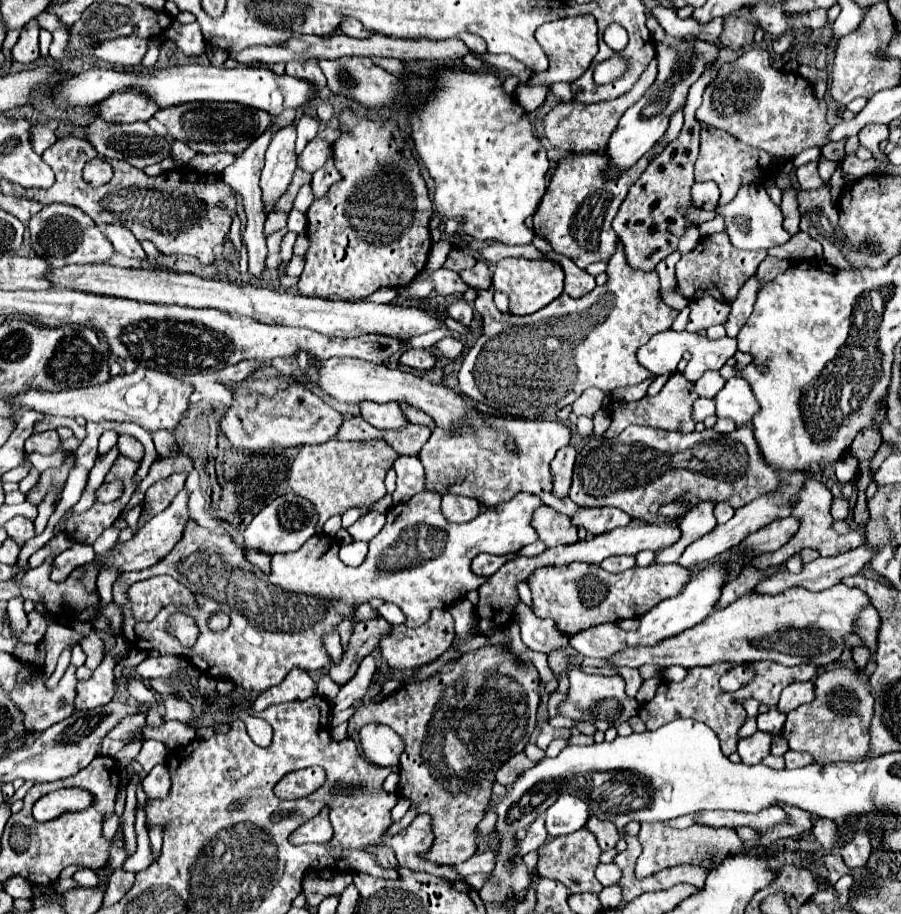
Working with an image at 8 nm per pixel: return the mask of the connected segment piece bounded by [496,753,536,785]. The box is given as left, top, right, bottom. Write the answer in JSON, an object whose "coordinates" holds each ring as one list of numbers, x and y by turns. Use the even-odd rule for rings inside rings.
{"coordinates":[[518,753,512,757,512,761,506,761,500,769,496,772,496,781,500,785,508,785,508,783,514,783,518,779,518,775,522,775,524,769,528,767,534,767,536,763,530,761,528,757,524,757,524,753]]}

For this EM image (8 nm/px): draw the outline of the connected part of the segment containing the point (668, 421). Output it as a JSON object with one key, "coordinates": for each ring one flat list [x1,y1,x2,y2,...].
{"coordinates":[[674,373,668,383,662,387,662,391,654,397,644,397,634,403,624,403,612,413,612,423,604,437,616,437,620,435,628,425,644,425,644,427,656,427,666,431,694,431,694,419,692,419,692,405,698,399,698,393,694,391,694,385,684,379,684,375]]}

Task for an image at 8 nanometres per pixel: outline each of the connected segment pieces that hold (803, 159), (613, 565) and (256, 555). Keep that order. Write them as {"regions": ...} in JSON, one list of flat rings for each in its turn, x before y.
{"regions":[[[815,147,804,150,792,160,793,167,797,169,802,165,817,159,819,156,820,149,815,149]],[[608,557,604,563,600,563,600,567,610,573,622,573,626,569,636,567,636,557]],[[247,548,246,550,246,557,250,563,260,568,263,573,270,572,270,555,249,548]]]}

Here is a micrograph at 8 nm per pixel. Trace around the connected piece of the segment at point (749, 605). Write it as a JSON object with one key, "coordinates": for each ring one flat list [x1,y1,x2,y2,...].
{"coordinates":[[844,583,818,593,804,587,792,587,778,595,750,591,728,607,712,611,704,623,698,623,696,627,690,627,672,639,664,639,664,643,656,643,656,647,628,647,628,651,612,655,608,663,616,667,642,667,652,663,662,669,670,665,690,669,708,667,722,661,776,661,790,667,802,663,826,667,842,653,842,637,852,633,860,609,864,609,868,603,870,599,864,595,864,591,850,589]]}

